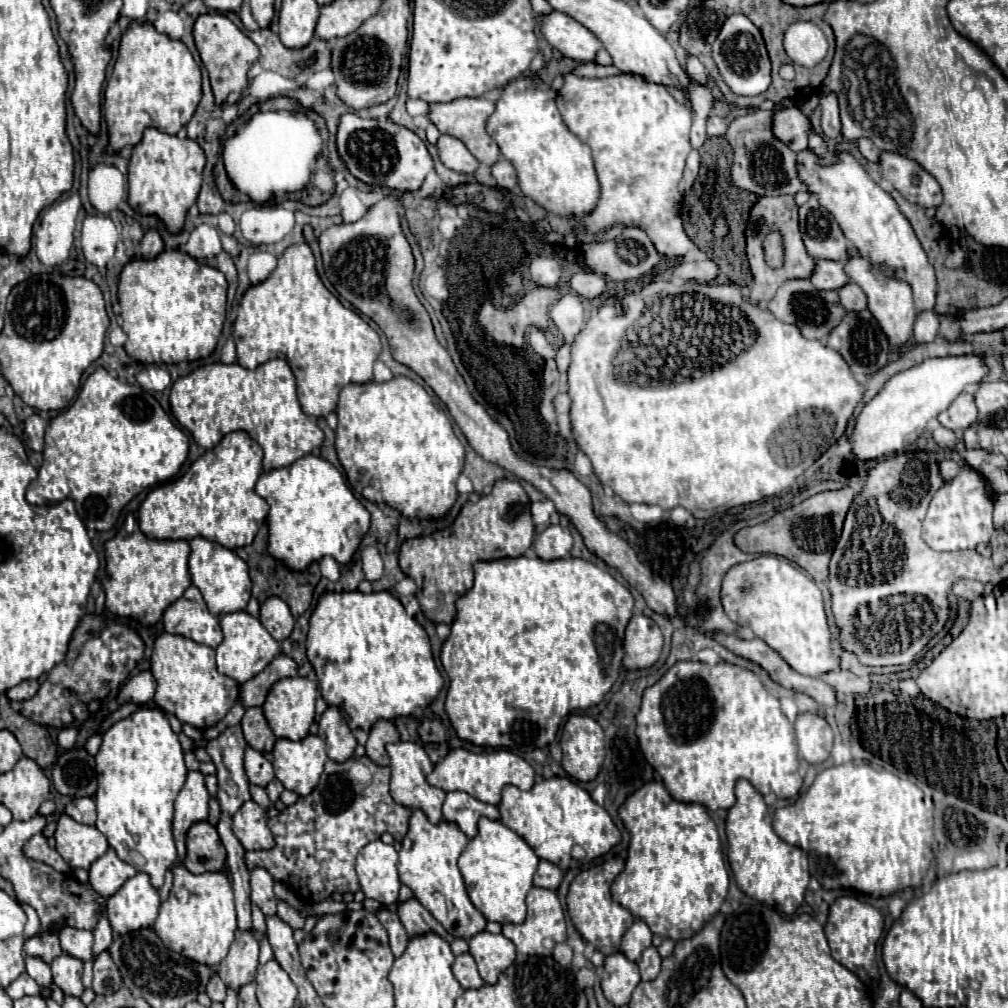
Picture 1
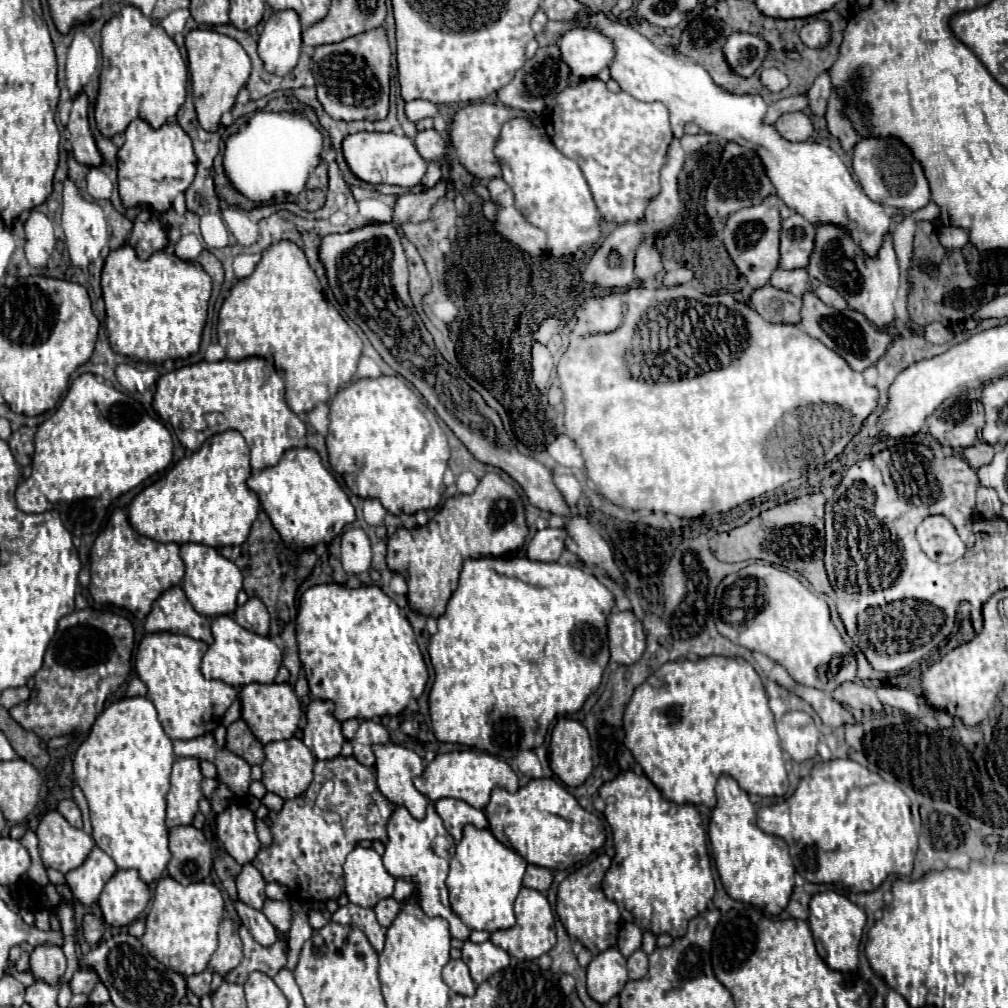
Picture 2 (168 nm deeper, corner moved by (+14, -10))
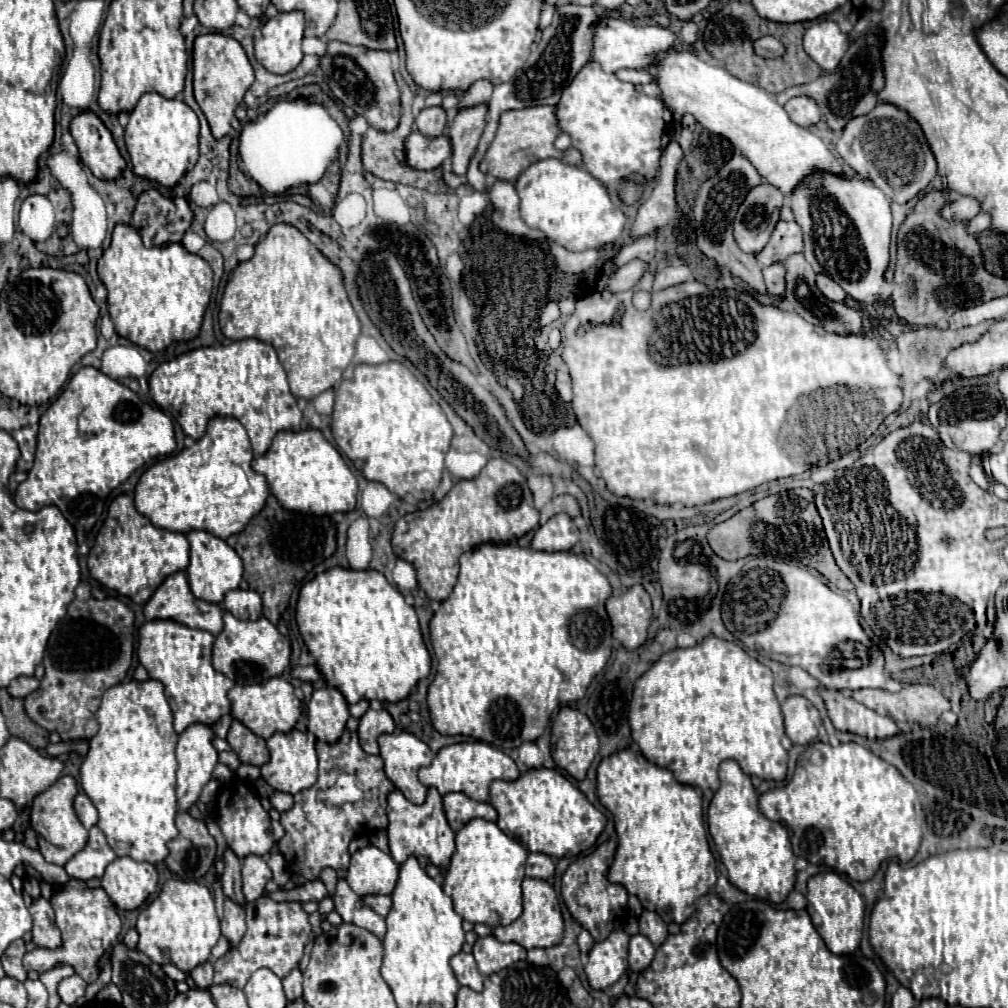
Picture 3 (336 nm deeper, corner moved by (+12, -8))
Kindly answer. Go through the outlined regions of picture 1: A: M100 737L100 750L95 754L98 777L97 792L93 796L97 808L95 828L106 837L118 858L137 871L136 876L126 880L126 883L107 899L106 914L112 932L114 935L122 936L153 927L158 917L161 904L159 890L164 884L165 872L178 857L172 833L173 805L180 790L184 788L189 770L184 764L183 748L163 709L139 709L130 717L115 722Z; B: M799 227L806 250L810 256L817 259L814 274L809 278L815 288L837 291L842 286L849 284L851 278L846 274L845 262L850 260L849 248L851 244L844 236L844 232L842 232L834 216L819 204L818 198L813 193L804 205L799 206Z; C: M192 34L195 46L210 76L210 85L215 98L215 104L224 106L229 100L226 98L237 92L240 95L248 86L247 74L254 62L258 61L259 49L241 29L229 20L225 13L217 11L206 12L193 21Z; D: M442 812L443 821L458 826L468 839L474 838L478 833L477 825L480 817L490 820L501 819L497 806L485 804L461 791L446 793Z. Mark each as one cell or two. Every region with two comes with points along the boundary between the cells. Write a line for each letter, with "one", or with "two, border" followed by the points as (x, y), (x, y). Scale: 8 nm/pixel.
A: two, border (137, 872), (142, 871), (149, 878), (149, 883), (158, 891)
B: two, border (817, 259), (825, 258), (844, 262)
C: one
D: one

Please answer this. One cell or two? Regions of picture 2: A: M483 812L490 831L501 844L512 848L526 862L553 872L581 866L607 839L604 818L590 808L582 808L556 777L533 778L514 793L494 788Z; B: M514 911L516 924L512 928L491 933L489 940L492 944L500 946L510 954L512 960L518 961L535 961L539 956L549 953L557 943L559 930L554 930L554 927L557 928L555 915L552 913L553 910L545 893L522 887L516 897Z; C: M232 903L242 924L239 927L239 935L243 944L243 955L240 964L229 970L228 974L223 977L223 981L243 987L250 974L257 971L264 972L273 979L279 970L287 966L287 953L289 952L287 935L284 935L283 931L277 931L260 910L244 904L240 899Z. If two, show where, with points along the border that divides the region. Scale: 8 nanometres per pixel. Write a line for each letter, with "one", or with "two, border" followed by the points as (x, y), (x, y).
A: one
B: one
C: two, border (242, 925), (263, 945), (269, 945), (273, 942), (276, 939), (275, 933), (277, 931)

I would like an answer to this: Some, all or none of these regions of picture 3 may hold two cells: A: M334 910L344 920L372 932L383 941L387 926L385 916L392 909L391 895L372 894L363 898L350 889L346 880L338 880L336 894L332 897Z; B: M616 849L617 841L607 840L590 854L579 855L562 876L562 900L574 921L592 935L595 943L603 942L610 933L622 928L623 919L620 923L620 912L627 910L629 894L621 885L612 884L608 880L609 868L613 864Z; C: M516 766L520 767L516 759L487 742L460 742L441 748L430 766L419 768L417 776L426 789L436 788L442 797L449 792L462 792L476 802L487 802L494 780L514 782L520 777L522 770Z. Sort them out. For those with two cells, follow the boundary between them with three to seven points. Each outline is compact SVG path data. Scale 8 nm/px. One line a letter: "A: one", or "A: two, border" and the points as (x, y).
A: two, border (364, 898), (362, 900), (364, 903), (384, 917)
B: one
C: one

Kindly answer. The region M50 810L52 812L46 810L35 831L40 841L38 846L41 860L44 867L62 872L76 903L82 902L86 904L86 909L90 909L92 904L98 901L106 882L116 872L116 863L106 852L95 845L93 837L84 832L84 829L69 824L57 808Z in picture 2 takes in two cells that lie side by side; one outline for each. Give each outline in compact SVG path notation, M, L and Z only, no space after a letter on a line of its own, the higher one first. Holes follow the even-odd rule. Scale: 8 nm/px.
M57 808L50 810L46 810L35 831L40 841L40 856L44 867L66 875L84 862L95 843L84 829L69 824Z
M94 845L84 862L65 875L76 903L82 902L86 904L86 909L90 909L98 901L102 889L116 869L114 860Z

